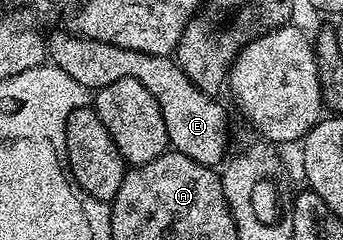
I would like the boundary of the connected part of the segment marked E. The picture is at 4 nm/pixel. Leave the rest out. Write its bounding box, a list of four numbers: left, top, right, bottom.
[47,31,230,167]

